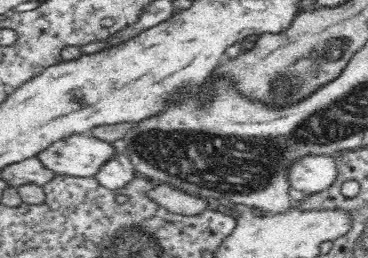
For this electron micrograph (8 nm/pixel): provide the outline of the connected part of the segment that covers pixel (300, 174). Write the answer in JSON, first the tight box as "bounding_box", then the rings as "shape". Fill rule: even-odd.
{"bounding_box":[288,155,336,193],"shape":[[[331,155],[296,158],[288,168],[288,185],[303,193],[319,193],[336,180],[336,161]]]}

